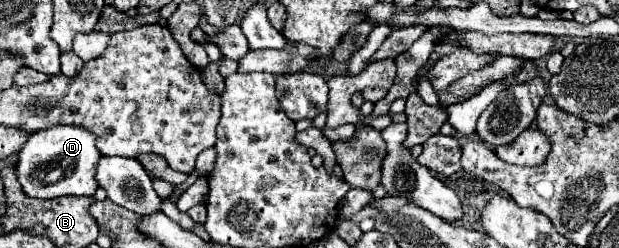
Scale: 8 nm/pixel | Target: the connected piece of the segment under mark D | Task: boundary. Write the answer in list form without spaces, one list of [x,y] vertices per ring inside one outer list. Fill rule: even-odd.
[[[66,125],[50,127],[46,131],[30,135],[28,141],[22,145],[16,163],[16,177],[26,197],[34,199],[56,199],[62,195],[92,197],[98,189],[98,183],[94,179],[94,163],[98,155],[100,151],[94,147],[94,135],[90,135],[90,131],[86,131],[84,127],[66,127]],[[56,167],[62,167],[64,175],[60,181],[48,183],[46,175]]]

